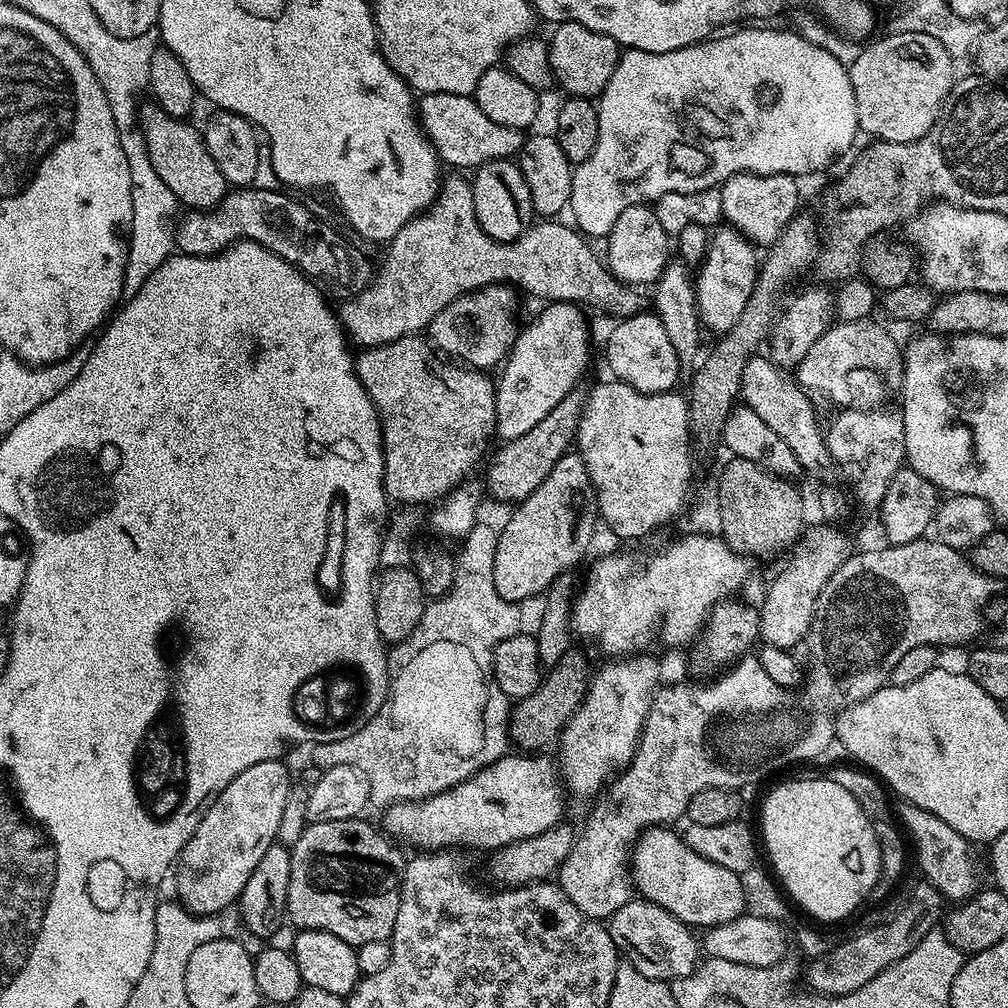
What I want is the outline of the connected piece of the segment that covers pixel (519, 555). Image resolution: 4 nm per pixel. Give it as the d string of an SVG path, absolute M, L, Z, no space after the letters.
M565 454L546 474L542 486L534 490L527 498L519 501L508 520L508 525L499 529L496 537L496 553L494 554L494 586L503 600L521 602L531 596L544 594L553 582L564 573L572 570L580 560L580 544L576 541L576 523L580 520L580 504L576 496L584 496L590 492L588 467L579 454Z

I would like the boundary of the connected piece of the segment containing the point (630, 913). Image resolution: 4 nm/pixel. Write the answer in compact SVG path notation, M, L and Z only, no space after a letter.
M633 898L626 902L622 910L611 916L606 927L617 949L639 972L646 974L646 978L671 982L691 975L701 963L702 947L697 933L677 916L649 900Z

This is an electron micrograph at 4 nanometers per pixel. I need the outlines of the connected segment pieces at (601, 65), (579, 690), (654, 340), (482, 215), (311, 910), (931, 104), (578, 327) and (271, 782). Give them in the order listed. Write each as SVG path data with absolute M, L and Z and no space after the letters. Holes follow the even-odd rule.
M564 22L550 39L552 71L559 87L568 91L572 98L596 98L604 91L620 61L621 45L601 32L590 30L581 24Z
M569 650L554 667L547 669L542 683L526 698L515 701L508 717L508 735L517 749L532 754L544 750L548 743L555 741L575 714L576 709L584 700L588 690L590 671L588 660L582 653Z
M641 310L634 316L623 317L617 324L620 325L608 340L608 368L613 372L611 375L642 394L673 391L680 380L682 367L666 326L659 317L651 311Z
M511 159L491 160L475 169L474 176L476 180L471 181L474 210L482 230L495 240L511 242L521 239L529 231L534 203L532 187L528 185L523 167Z
M357 818L309 824L302 838L291 845L286 916L290 924L292 920L293 929L329 932L353 946L391 937L402 895L406 856L392 848L393 841L377 825L376 829L366 821ZM384 852L388 852L388 864L380 861Z
M892 32L873 44L868 44L856 57L850 60L854 98L858 106L860 132L869 132L876 140L885 140L891 144L909 144L922 139L933 128L942 115L942 109L952 91L953 53L930 34L921 32Z
M551 301L544 306L544 310L526 329L521 329L517 335L506 363L504 372L497 381L496 390L496 431L497 437L510 442L514 438L532 430L546 414L556 406L568 393L575 391L580 378L583 376L590 360L590 336L588 326L575 303L571 301Z
M283 759L257 762L250 770L242 770L218 798L214 806L206 810L198 830L186 842L174 865L176 892L179 903L198 916L216 916L239 901L254 866L258 866L262 854L277 843L278 822L282 822L282 810L294 784L288 777Z

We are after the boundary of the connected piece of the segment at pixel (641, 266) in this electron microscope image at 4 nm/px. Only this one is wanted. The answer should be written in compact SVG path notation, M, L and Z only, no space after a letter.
M632 204L618 218L618 222L614 224L606 237L607 267L617 280L629 286L655 285L670 261L668 241L670 241L670 235L663 229L655 211L643 204Z

